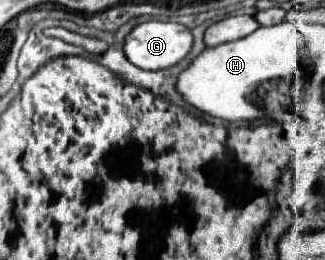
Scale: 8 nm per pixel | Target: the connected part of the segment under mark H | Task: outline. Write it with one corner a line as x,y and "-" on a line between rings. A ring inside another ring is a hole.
293,23
259,27
243,39
205,47
203,53
179,73
175,89
187,105
223,121
275,119
277,113
289,107
293,97
301,95
295,81
301,49
303,37

